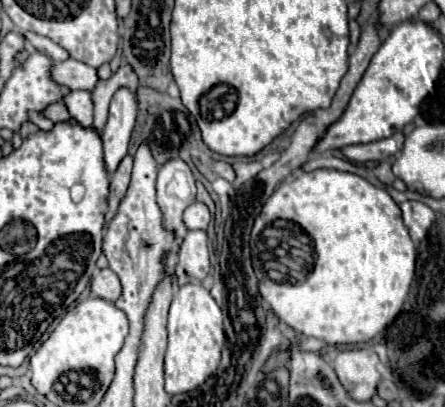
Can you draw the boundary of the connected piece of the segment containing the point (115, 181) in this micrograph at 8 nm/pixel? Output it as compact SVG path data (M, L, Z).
M126 154L126 156L122 158L122 162L118 164L118 168L114 170L114 174L110 176L110 196L108 196L106 222L112 220L112 214L116 214L116 206L120 204L120 200L124 198L124 194L126 194L126 190L128 190L130 172L132 172L132 156Z

